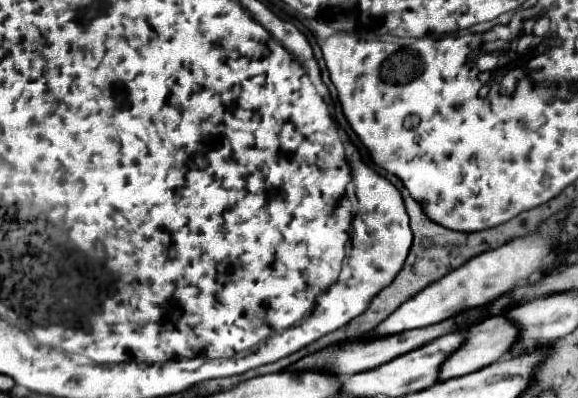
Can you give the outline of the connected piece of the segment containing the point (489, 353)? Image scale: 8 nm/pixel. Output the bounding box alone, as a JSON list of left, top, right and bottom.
[440,315,520,381]

